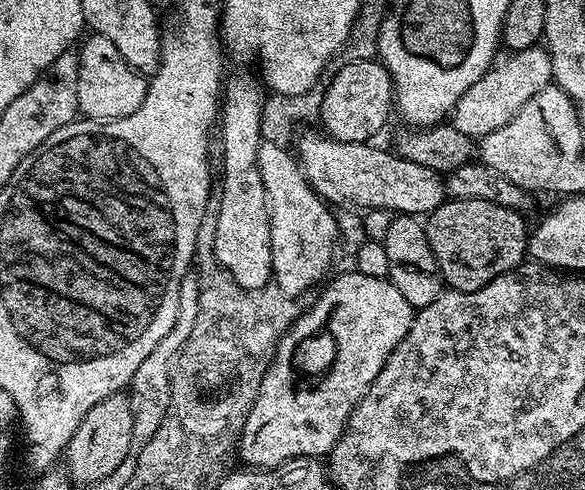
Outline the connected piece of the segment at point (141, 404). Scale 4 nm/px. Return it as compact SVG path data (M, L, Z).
M187 271L184 278L180 278L180 294L176 306L176 322L172 322L172 330L156 342L156 347L148 353L148 358L140 362L136 374L132 374L128 385L128 395L132 406L132 442L131 453L136 454L150 441L152 434L166 420L166 412L170 408L170 368L179 350L188 342L188 334L192 334L192 326L196 326L196 313L200 310L200 282L197 271Z

